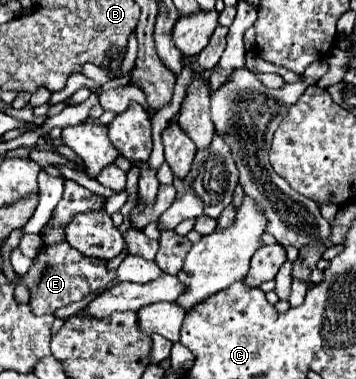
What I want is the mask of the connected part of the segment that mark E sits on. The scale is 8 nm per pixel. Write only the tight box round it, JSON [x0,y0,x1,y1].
[20,240,116,316]

